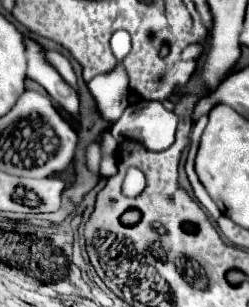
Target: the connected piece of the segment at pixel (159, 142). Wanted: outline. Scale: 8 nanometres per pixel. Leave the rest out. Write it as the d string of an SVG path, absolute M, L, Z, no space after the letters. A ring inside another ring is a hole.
M138 102L124 110L120 120L110 126L110 134L118 144L122 136L156 152L172 146L177 125L177 115L166 110L162 102Z

